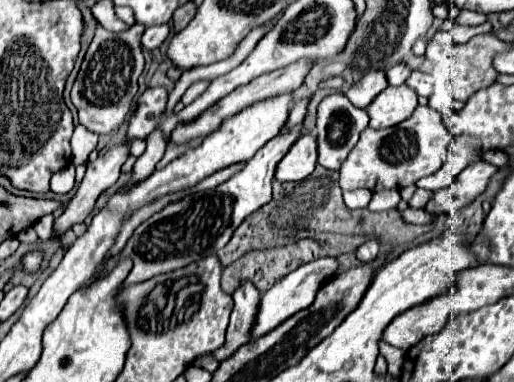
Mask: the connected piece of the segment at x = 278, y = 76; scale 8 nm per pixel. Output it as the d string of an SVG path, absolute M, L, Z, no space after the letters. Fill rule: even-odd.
M301 58L301 60L297 60L297 62L293 62L293 64L289 64L289 66L281 68L281 70L273 70L273 72L269 72L269 74L263 74L263 76L255 78L253 82L249 82L249 84L245 84L245 86L233 90L231 94L227 94L225 98L221 98L219 102L215 102L215 104L213 104L211 108L207 108L197 120L177 126L177 130L173 130L173 134L171 134L171 142L181 144L181 142L185 142L185 140L199 138L199 136L203 136L203 134L211 134L225 118L237 114L237 110L243 110L245 106L249 106L249 104L253 104L253 102L259 102L259 100L265 100L265 98L269 98L269 96L277 96L277 94L283 94L283 92L293 92L293 90L297 90L297 88L303 84L305 76L309 74L311 66L313 66L313 62L311 62L309 58Z

